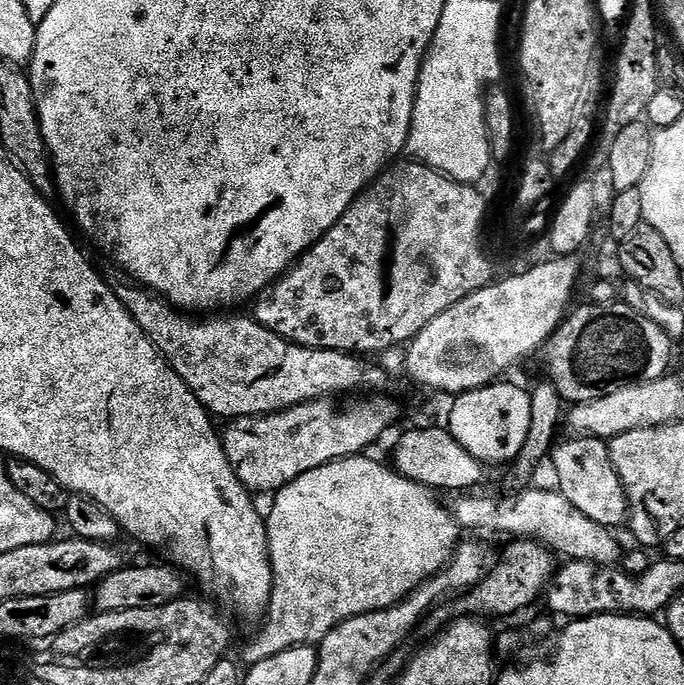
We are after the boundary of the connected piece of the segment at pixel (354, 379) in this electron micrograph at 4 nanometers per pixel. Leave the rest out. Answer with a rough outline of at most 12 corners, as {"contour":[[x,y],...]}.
{"contour":[[117,298],[213,417],[266,416],[388,376],[251,315]]}

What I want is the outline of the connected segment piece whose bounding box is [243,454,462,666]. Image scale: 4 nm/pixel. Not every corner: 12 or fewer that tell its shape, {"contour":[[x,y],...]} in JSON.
{"contour":[[368,454],[266,512],[251,666],[392,608],[462,529]]}

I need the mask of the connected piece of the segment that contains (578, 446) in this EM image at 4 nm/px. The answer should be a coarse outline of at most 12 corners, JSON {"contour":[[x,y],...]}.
{"contour":[[573,435],[551,451],[558,491],[616,530],[628,499],[605,441]]}

